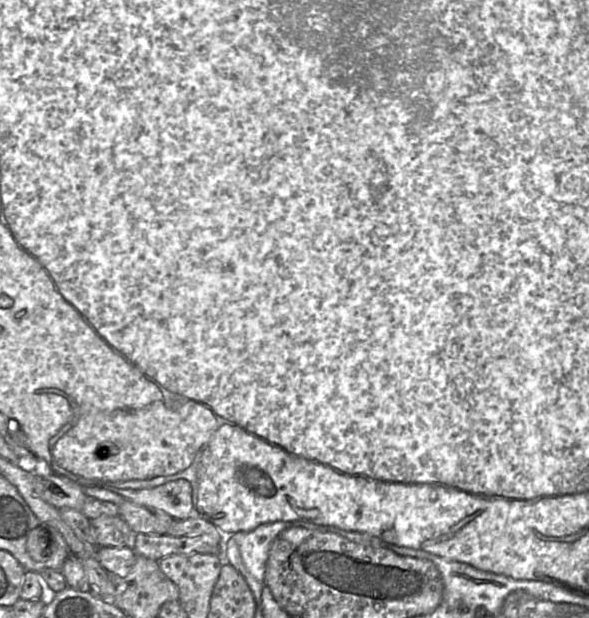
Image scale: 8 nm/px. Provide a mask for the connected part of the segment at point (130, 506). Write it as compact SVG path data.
M128 499L119 505L119 516L125 520L133 534L167 534L173 517L166 512L140 506Z

